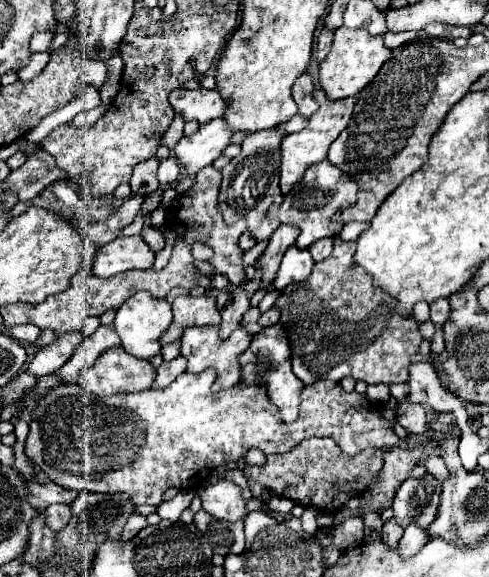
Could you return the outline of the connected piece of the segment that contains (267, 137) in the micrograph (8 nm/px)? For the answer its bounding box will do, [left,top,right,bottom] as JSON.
[219,130,285,242]

